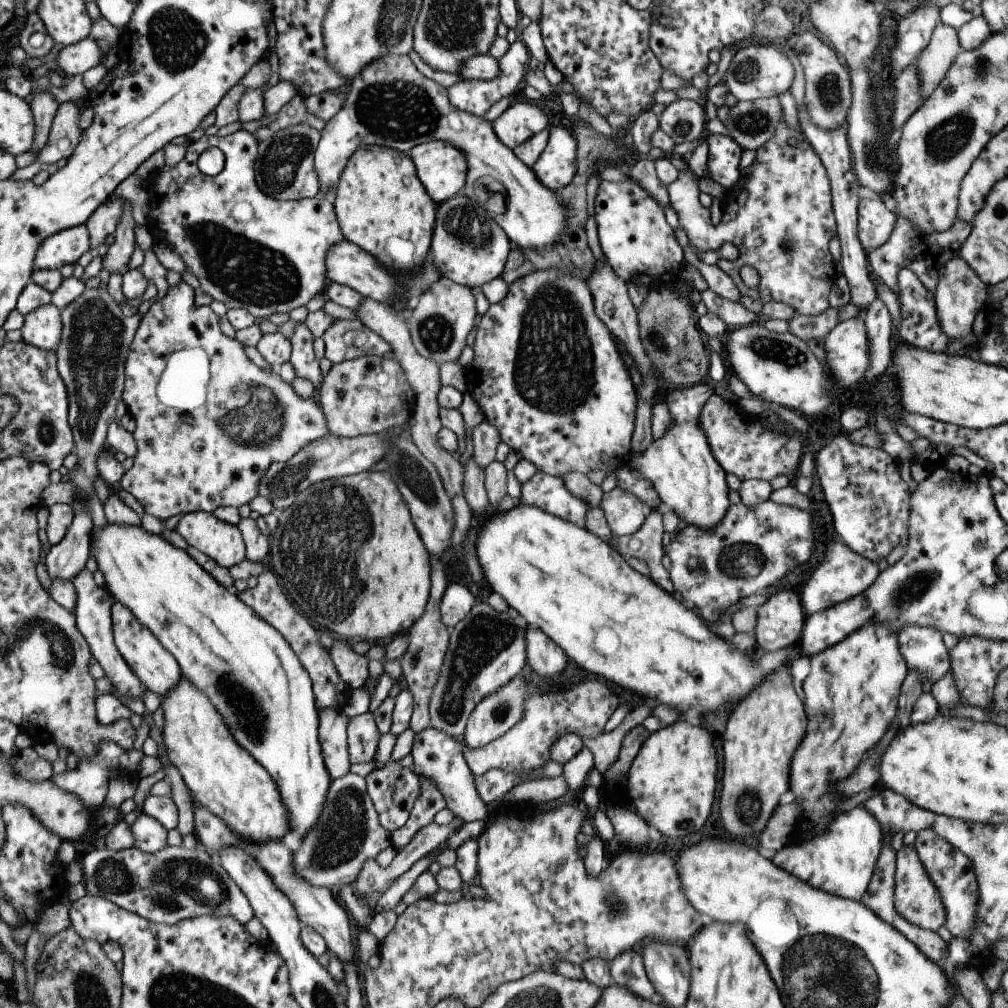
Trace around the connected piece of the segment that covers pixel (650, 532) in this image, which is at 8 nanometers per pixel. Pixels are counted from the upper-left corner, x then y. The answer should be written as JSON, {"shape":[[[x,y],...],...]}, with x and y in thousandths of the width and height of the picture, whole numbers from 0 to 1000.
{"shape":[[[650,503],[639,514],[632,528],[617,533],[605,532],[604,542],[612,547],[620,556],[624,553],[640,558],[644,564],[644,573],[659,586],[670,591],[663,567],[655,559],[659,550],[656,542],[656,511],[660,504]]]}

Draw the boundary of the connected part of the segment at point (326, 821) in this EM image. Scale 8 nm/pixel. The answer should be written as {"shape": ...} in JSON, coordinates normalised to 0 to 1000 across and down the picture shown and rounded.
{"shape":[[[346,766],[327,776],[315,814],[299,833],[295,845],[290,846],[293,865],[307,877],[325,882],[327,879],[348,878],[357,866],[360,856],[366,851],[376,849],[379,843],[388,837],[386,826],[376,817],[375,810],[363,785],[362,773]]]}

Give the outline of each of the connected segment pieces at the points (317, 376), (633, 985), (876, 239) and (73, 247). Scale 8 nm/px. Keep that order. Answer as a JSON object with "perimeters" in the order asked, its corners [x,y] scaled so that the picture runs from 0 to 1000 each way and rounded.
{"perimeters":[[[[294,320],[287,337],[289,349],[286,359],[291,365],[292,373],[306,377],[314,387],[320,374],[309,343],[312,333],[301,320]]],[[[622,943],[604,955],[603,963],[608,976],[621,980],[626,986],[640,992],[650,986],[634,946]]],[[[856,192],[849,210],[849,233],[855,247],[862,250],[874,245],[882,236],[888,219],[888,212],[878,206],[872,195]]],[[[76,223],[60,228],[48,234],[36,248],[33,269],[58,267],[63,263],[72,263],[80,252],[89,247],[84,223]]]]}

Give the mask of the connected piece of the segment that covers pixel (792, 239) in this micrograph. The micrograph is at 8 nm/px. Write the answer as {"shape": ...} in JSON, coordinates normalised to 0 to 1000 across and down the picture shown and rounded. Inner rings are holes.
{"shape":[[[777,117],[771,122],[771,125],[769,126],[769,131],[767,132],[767,135],[756,145],[753,146],[749,150],[749,156],[745,162],[745,164],[742,166],[743,168],[743,174],[736,183],[731,184],[729,183],[727,186],[724,186],[722,188],[720,188],[719,194],[716,197],[716,213],[715,218],[710,224],[705,223],[703,218],[703,210],[704,207],[700,207],[698,205],[695,205],[695,202],[691,198],[692,193],[692,188],[691,188],[691,177],[687,172],[687,170],[681,165],[681,161],[678,159],[671,159],[672,161],[672,177],[667,181],[664,182],[661,185],[661,189],[663,190],[663,197],[664,197],[664,204],[669,207],[670,212],[673,216],[673,222],[674,226],[679,229],[679,232],[682,233],[684,242],[689,246],[698,248],[698,249],[709,249],[713,248],[713,245],[716,242],[719,242],[719,240],[723,240],[723,242],[726,242],[731,246],[732,253],[731,256],[727,259],[722,259],[717,256],[712,256],[710,263],[713,265],[713,268],[715,270],[718,270],[726,279],[727,282],[731,285],[731,288],[734,290],[737,294],[743,294],[747,296],[747,298],[754,298],[756,302],[758,300],[763,299],[773,299],[778,300],[779,302],[785,303],[793,313],[812,313],[815,310],[818,310],[822,306],[820,303],[820,292],[827,284],[827,280],[830,276],[829,273],[829,263],[827,261],[827,258],[824,257],[823,250],[821,249],[821,240],[824,238],[824,236],[829,234],[829,220],[827,217],[827,212],[825,209],[825,196],[823,191],[823,181],[819,172],[818,167],[816,167],[814,158],[812,156],[812,153],[805,147],[805,144],[800,140],[798,137],[796,130],[789,129],[788,127],[785,127]],[[785,136],[789,137],[791,142],[789,145],[783,146],[780,142],[780,139]],[[735,264],[745,264],[745,266],[749,266],[752,274],[753,274],[753,280],[751,284],[747,287],[744,287],[737,282],[735,279],[735,276],[733,275],[733,266]]]}

